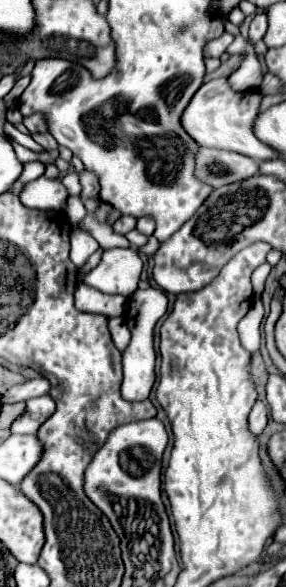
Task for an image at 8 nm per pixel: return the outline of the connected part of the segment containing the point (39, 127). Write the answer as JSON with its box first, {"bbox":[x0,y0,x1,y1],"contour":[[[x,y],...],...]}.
{"bbox":[23,113,49,133],"contour":[[[43,113],[39,115],[29,115],[23,119],[23,125],[31,131],[31,133],[43,133],[43,131],[49,131],[47,125],[43,125],[43,121],[47,121],[47,117]]]}

